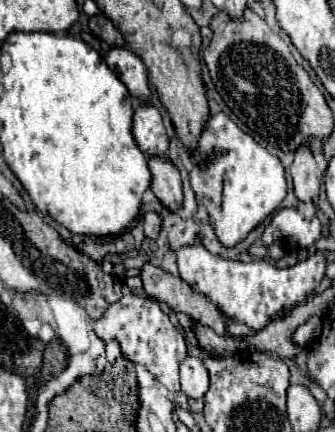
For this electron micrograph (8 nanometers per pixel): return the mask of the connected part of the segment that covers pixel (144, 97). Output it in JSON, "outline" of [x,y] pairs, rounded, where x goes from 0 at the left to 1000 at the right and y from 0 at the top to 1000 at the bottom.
{"outline":[[[331,109],[313,127],[313,146],[325,150],[325,160],[337,160],[337,169],[361,178],[403,229],[415,229],[421,238],[445,234],[439,160],[397,118],[385,118],[379,109]]]}

